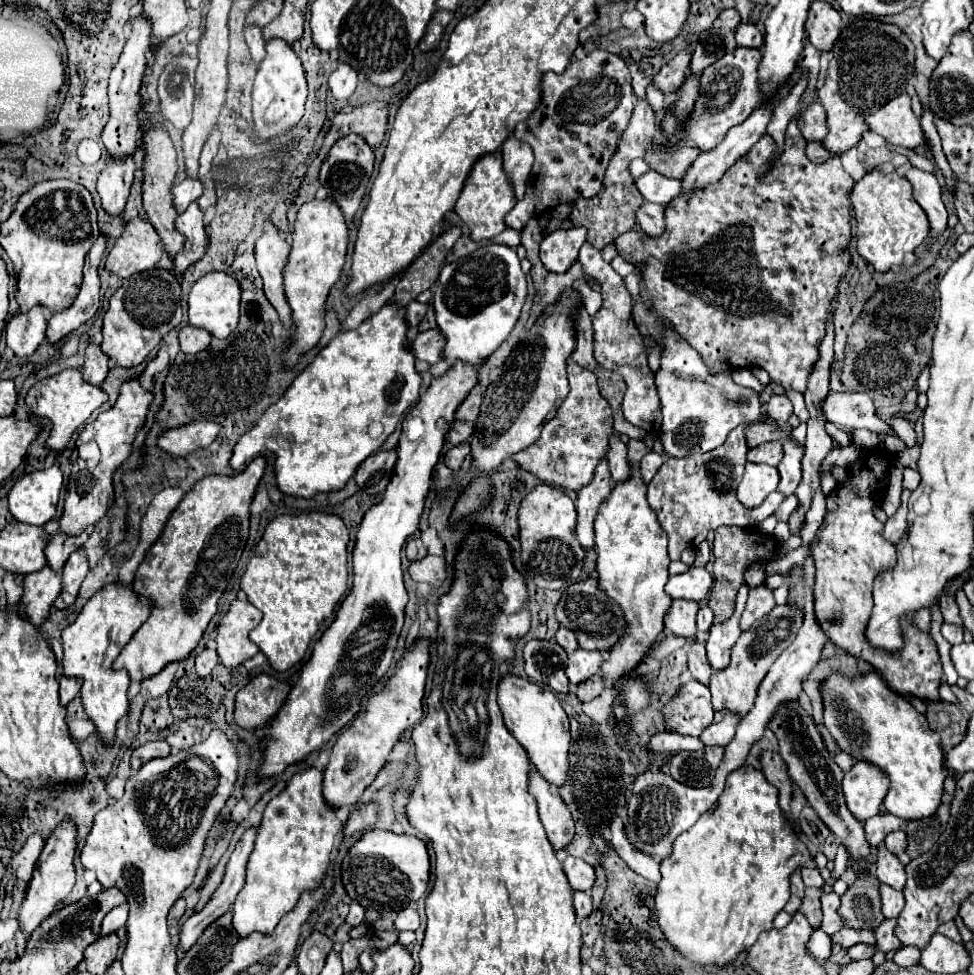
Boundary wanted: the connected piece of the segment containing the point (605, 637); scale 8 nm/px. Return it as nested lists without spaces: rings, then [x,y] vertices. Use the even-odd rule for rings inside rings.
[[[593,577],[577,581],[563,591],[555,617],[563,627],[577,633],[579,647],[587,651],[609,651],[611,645],[625,633],[625,619],[621,609],[597,587],[597,579]]]

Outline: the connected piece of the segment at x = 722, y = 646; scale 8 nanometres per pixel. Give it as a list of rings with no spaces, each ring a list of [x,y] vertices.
[[[741,587],[739,595],[737,595],[737,609],[733,613],[733,617],[729,621],[725,621],[723,625],[715,625],[709,631],[709,639],[707,639],[707,659],[713,667],[713,671],[721,671],[723,667],[727,667],[729,663],[729,651],[733,647],[733,643],[739,639],[741,629],[739,629],[739,617],[743,613],[745,601],[747,601],[747,591],[749,587]]]

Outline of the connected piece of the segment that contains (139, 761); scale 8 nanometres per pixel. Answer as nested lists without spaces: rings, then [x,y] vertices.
[[[149,741],[141,747],[137,747],[133,751],[133,757],[131,757],[131,767],[133,771],[137,771],[143,763],[147,763],[149,759],[155,759],[155,757],[165,757],[169,753],[169,743],[165,741]]]

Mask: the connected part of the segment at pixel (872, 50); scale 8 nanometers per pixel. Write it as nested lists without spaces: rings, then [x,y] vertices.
[[[855,17],[851,19],[851,23],[847,23],[833,47],[833,59],[829,63],[827,69],[827,77],[823,87],[817,91],[821,105],[827,111],[827,137],[821,141],[823,147],[827,147],[829,155],[843,155],[845,151],[849,151],[851,147],[855,147],[861,141],[863,131],[867,131],[865,125],[865,117],[883,107],[883,103],[891,101],[893,97],[897,97],[899,93],[903,93],[903,85],[905,81],[915,73],[915,45],[911,43],[911,39],[907,35],[901,33],[899,27],[895,25],[887,25],[887,23],[877,23],[869,17]]]

